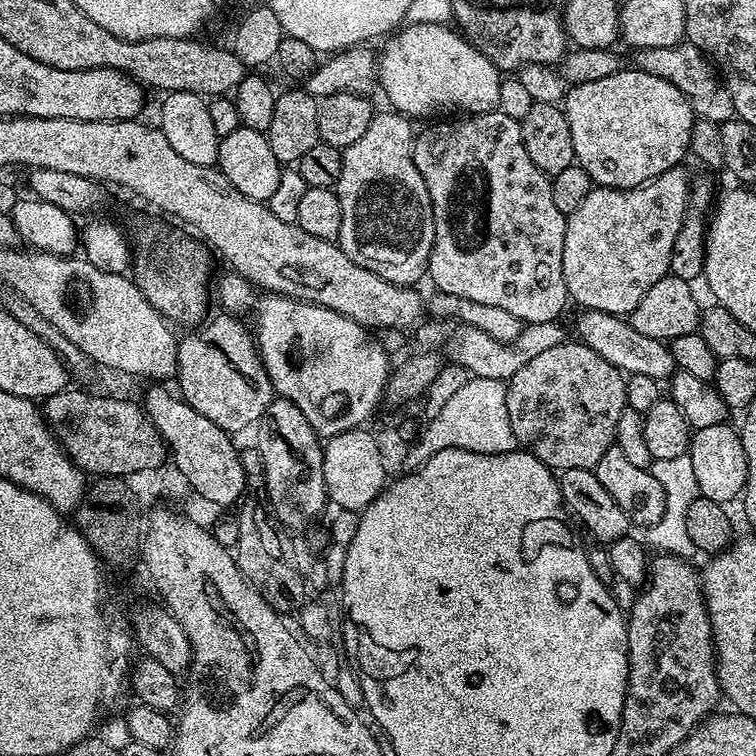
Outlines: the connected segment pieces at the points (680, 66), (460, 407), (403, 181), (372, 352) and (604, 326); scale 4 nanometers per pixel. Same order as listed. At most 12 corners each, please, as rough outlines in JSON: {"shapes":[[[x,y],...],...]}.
{"shapes":[[[685,42],[639,49],[640,71],[686,94],[699,119],[735,117],[711,59]],[[472,376],[407,449],[517,451],[507,383]],[[377,111],[334,189],[346,258],[425,279],[432,199],[413,121]],[[261,297],[273,393],[320,438],[367,425],[390,375],[373,333]],[[583,311],[577,339],[628,376],[667,381],[677,371],[665,341],[625,317]]]}

